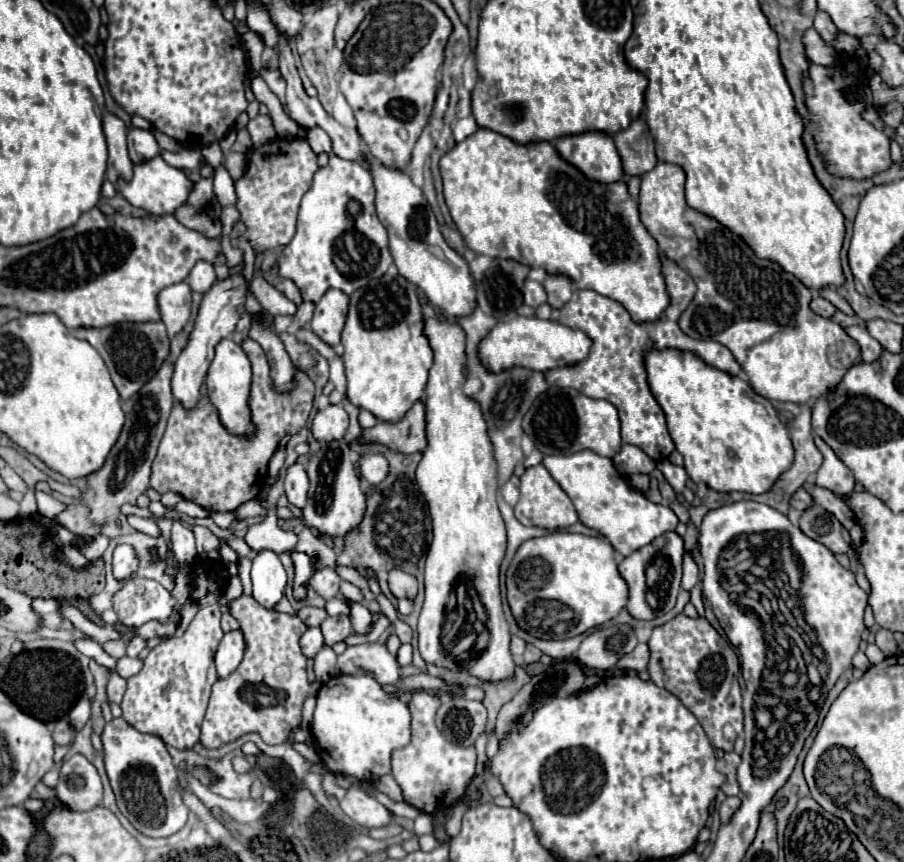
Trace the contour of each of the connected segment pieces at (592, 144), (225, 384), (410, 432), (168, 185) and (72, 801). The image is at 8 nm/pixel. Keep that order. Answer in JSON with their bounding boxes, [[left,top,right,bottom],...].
[[553,131,623,183],[205,339,259,443],[361,401,427,453],[119,157,193,217],[57,755,103,811]]

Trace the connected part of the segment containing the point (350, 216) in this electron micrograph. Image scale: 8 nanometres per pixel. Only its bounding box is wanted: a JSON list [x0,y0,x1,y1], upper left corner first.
[277,155,393,303]

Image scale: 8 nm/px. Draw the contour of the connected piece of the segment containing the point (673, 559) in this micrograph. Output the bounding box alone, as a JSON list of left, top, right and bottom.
[619,531,683,621]

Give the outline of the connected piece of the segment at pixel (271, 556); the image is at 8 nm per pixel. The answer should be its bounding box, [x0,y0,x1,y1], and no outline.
[251,551,287,611]

